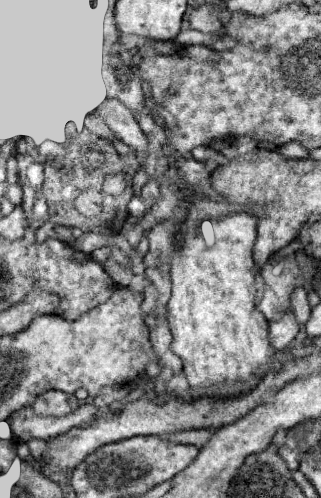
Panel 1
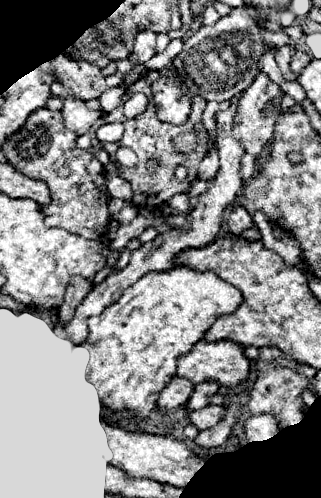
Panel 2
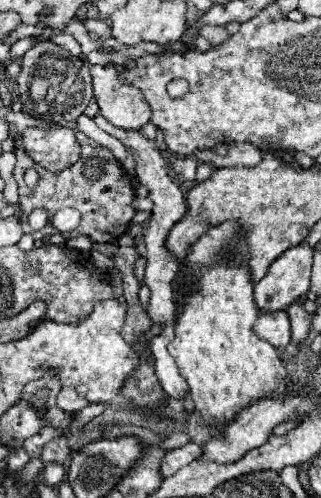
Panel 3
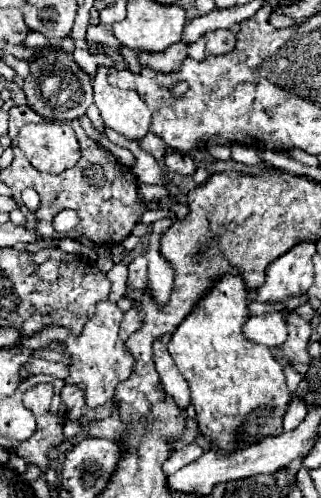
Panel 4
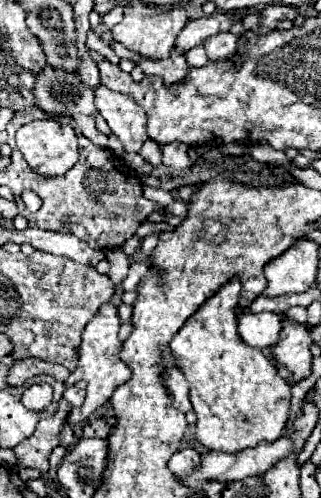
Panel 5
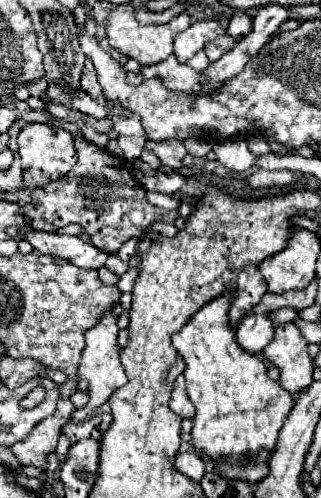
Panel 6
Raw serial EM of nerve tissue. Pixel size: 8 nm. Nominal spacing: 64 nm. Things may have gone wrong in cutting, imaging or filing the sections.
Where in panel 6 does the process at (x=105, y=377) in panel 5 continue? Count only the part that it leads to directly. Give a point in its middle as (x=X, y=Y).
(x=100, y=365)

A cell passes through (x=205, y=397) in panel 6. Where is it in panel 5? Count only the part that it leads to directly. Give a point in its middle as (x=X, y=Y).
(x=240, y=400)

